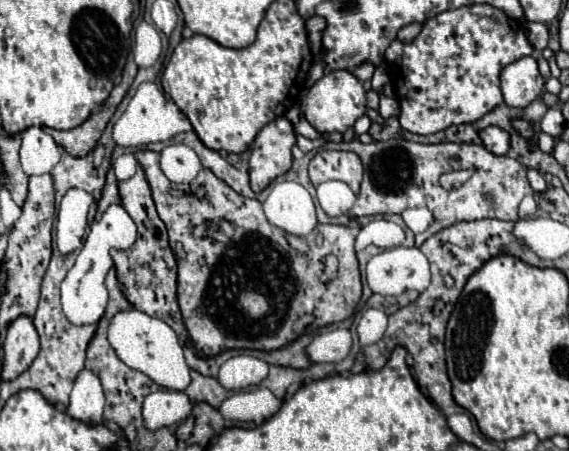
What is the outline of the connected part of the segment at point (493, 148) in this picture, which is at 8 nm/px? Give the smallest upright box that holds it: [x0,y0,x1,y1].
[478,126,510,156]

